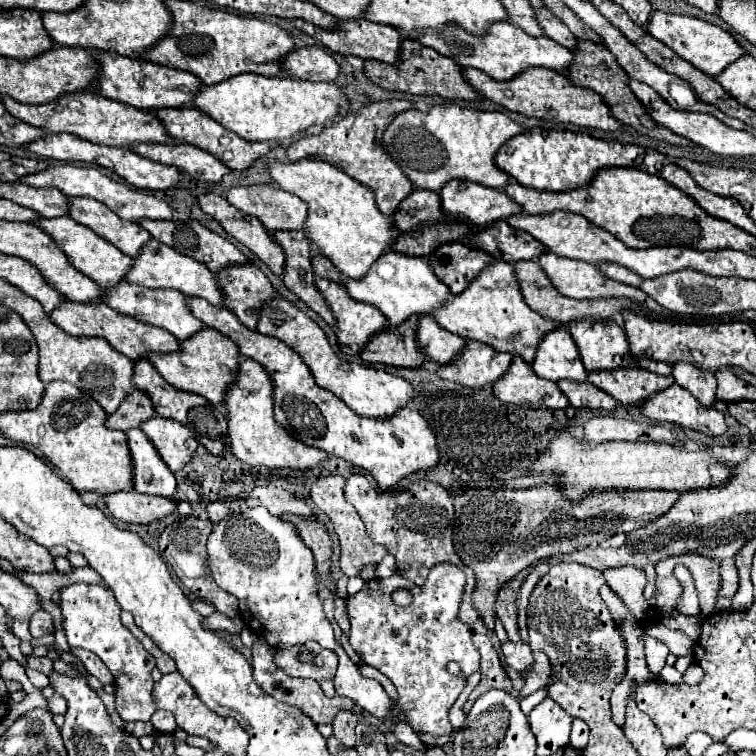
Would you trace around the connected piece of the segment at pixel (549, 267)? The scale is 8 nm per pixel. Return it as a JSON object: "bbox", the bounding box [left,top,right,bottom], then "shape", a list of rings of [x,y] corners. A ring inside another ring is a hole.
{"bbox":[538,253,662,313],"shape":[[[542,253],[538,257],[538,263],[540,267],[544,269],[544,273],[548,275],[548,279],[552,281],[552,285],[560,291],[560,295],[564,297],[572,297],[572,299],[596,299],[596,297],[630,297],[634,301],[638,301],[642,307],[654,311],[654,313],[662,313],[662,307],[650,299],[642,289],[636,289],[636,287],[630,287],[630,285],[624,285],[624,283],[618,283],[618,281],[612,281],[612,279],[606,279],[596,265],[592,263],[586,263],[586,261],[576,261],[576,259],[568,259],[568,257],[560,257],[556,253]]]}

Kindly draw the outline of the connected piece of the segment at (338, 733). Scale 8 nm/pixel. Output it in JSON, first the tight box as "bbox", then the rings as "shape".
{"bbox":[332,711,356,747],"shape":[[[340,711],[336,715],[336,719],[332,721],[334,727],[334,737],[344,745],[344,747],[354,747],[356,735],[354,735],[354,727],[356,727],[356,715],[352,711]]]}

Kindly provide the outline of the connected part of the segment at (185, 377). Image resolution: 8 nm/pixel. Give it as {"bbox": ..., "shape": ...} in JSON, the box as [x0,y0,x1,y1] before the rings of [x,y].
{"bbox":[148,329,240,403],"shape":[[[200,329],[192,337],[180,341],[180,349],[176,353],[148,353],[148,361],[156,367],[156,371],[176,389],[190,391],[206,397],[210,403],[224,403],[224,391],[228,383],[236,377],[236,367],[240,363],[240,353],[230,339],[224,339],[218,331]]]}

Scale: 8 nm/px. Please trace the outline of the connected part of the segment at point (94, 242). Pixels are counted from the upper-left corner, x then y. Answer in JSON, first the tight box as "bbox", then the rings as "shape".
{"bbox":[32,215,132,287],"shape":[[[66,215],[64,217],[56,217],[56,219],[34,219],[32,225],[40,227],[46,235],[50,235],[54,239],[54,243],[68,257],[68,263],[72,267],[76,267],[80,273],[88,275],[100,287],[104,287],[104,283],[118,283],[118,281],[122,281],[124,275],[128,273],[128,267],[132,267],[132,257],[124,255],[120,249],[112,247],[108,241],[102,241],[92,229],[76,223],[74,219],[68,219]]]}

